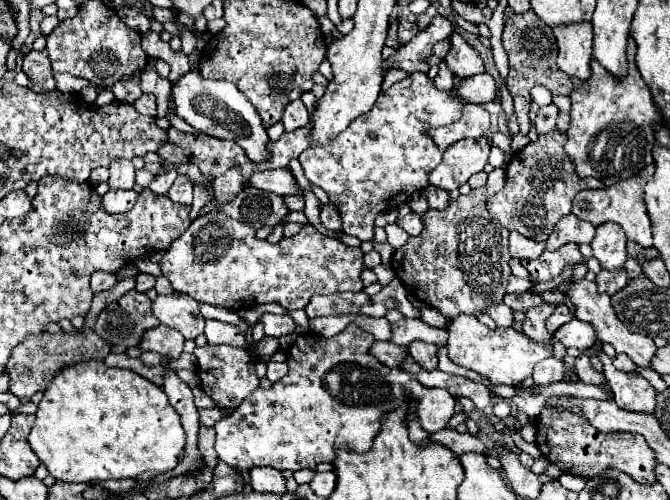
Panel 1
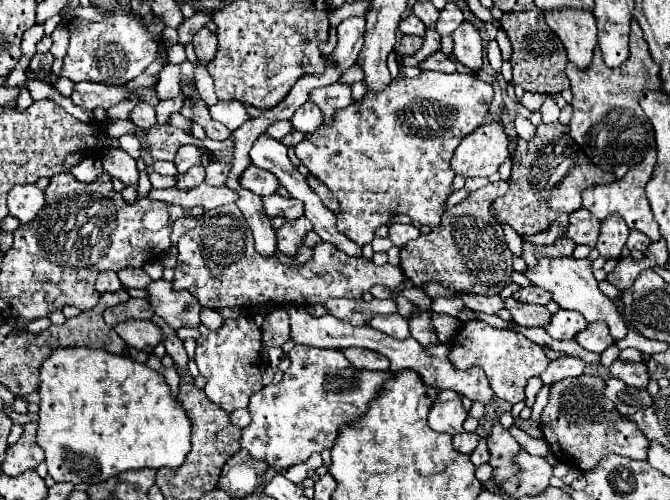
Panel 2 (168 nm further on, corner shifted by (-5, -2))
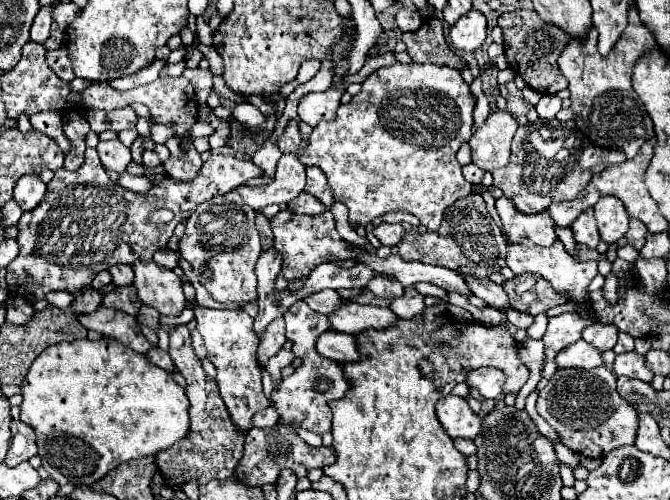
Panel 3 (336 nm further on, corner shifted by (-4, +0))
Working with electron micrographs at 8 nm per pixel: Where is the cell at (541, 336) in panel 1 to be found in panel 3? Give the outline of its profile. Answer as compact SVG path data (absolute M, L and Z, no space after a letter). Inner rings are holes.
M464 277L468 287L472 289L472 293L480 299L484 299L490 307L496 309L512 309L510 301L506 299L506 293L502 291L500 285L492 283L490 279L472 279L472 277Z

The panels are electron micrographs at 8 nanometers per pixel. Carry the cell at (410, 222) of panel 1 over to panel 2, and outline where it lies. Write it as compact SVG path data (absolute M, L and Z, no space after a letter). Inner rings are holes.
M389 225L389 239L395 247L403 247L407 241L419 237L419 229L415 225Z

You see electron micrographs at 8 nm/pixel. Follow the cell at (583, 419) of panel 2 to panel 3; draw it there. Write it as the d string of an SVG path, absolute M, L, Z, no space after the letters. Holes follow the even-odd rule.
M596 367L596 369L558 369L548 385L538 395L538 413L548 421L548 425L558 433L560 441L572 449L578 455L584 457L604 457L616 447L634 445L634 435L638 433L638 413L632 405L628 405L618 393L616 393L616 375L608 367Z

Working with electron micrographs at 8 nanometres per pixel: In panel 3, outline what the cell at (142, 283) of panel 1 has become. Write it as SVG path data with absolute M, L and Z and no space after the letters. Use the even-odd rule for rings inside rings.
M114 265L108 269L112 273L112 281L116 285L132 285L134 283L134 271L130 265Z

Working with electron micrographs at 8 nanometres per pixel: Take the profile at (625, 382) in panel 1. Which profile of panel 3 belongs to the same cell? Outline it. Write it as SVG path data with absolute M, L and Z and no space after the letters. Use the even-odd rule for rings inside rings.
M636 351L624 353L624 355L616 355L614 359L614 373L618 377L634 377L640 381L652 381L652 373L648 371L646 363L644 363L644 355L638 355Z

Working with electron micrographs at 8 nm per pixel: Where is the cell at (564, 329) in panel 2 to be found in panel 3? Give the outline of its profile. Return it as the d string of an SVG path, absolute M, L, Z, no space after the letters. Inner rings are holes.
M562 313L558 317L550 317L548 319L548 329L542 337L544 345L546 345L546 367L542 371L542 377L550 379L556 373L556 365L554 365L554 357L558 355L558 351L562 351L564 347L572 345L574 341L580 339L582 329L588 327L592 321L580 317L578 313Z

